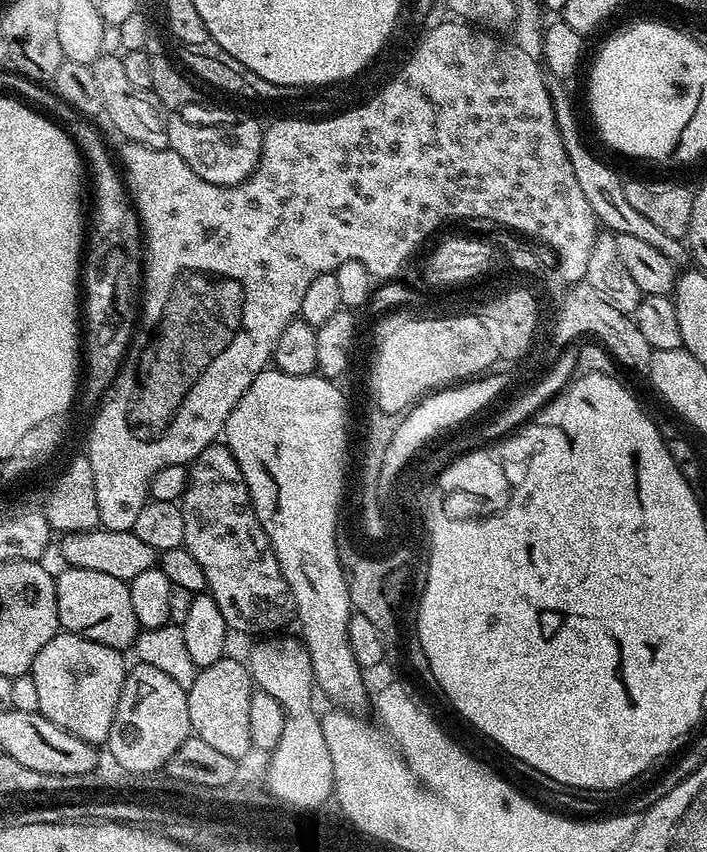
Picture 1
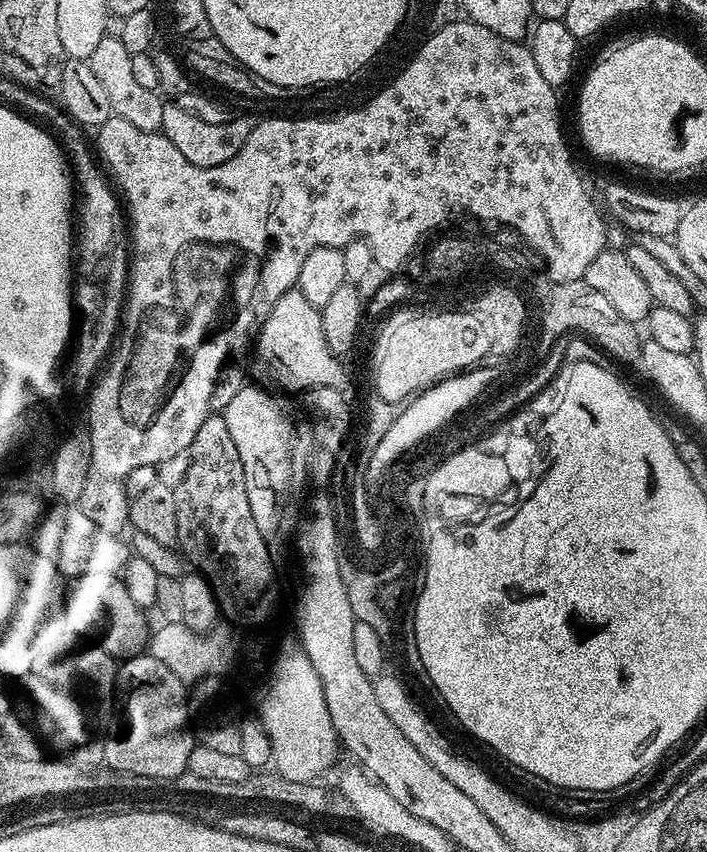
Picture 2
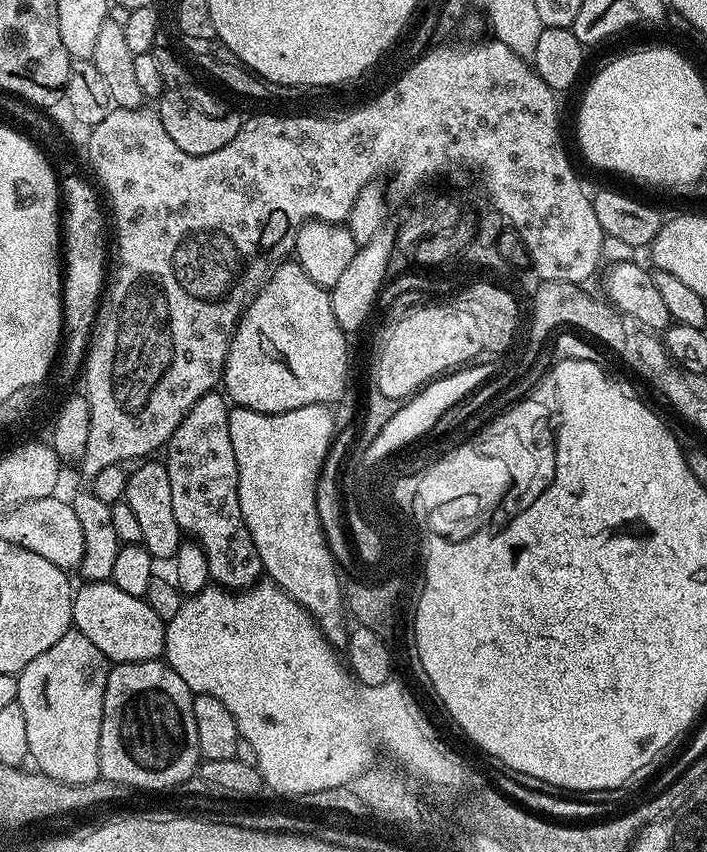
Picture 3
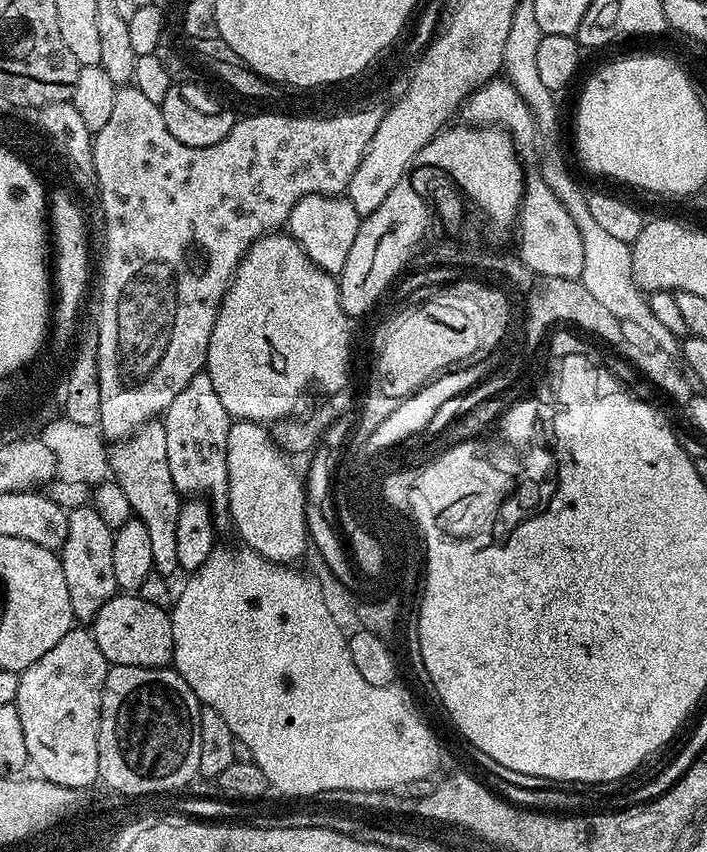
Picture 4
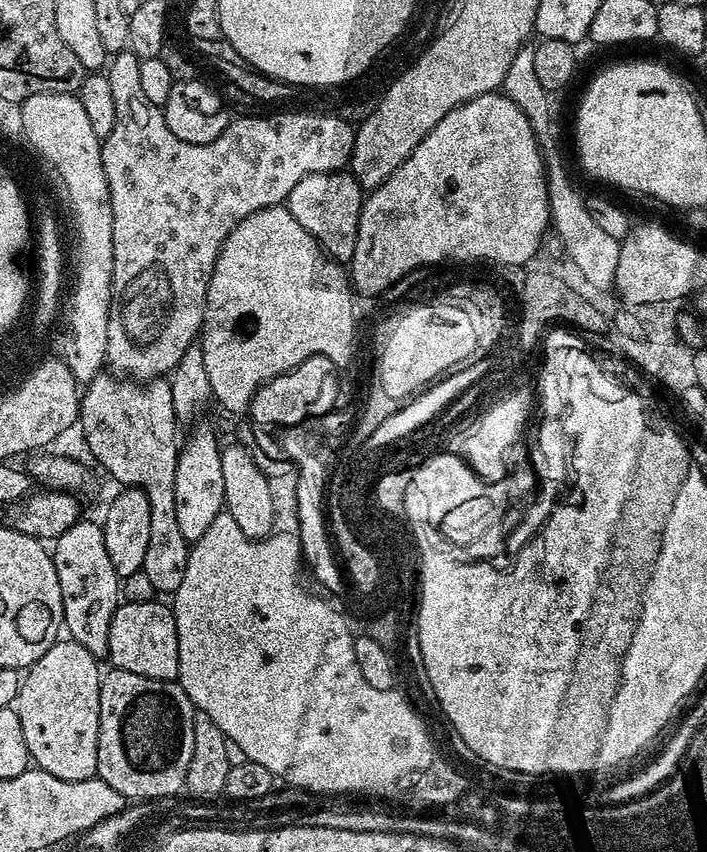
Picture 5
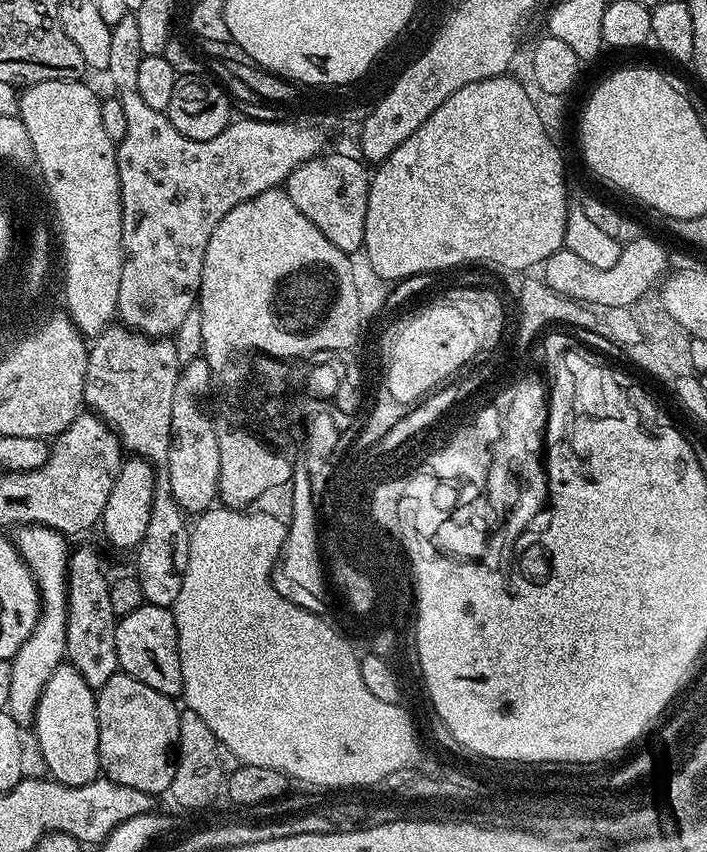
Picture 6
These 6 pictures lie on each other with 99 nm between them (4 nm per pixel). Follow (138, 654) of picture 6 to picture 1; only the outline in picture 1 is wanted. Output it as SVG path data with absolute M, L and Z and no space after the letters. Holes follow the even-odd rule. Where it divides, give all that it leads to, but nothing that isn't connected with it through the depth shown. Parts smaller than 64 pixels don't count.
M71 566L63 570L64 573L56 576L56 601L61 629L111 648L131 649L141 627L134 618L134 606L130 602L127 583L110 578L110 574L102 574L102 570Z

